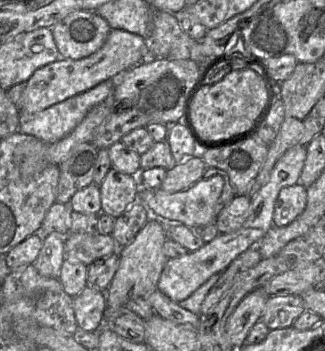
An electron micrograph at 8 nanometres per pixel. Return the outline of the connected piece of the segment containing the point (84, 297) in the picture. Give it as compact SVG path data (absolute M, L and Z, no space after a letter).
M86 287L76 295L73 308L80 332L99 331L106 307L106 292Z

